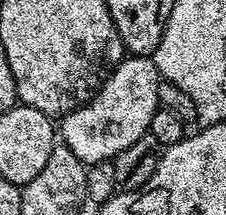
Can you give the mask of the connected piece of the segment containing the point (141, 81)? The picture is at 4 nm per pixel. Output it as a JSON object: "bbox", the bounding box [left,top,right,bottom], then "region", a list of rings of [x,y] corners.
{"bbox":[60,56,159,161],"region":[[[126,56],[112,66],[91,100],[60,118],[60,140],[71,151],[75,151],[81,161],[112,161],[119,151],[127,151],[135,139],[149,132],[151,119],[159,108],[157,85],[159,74],[152,56]]]}

